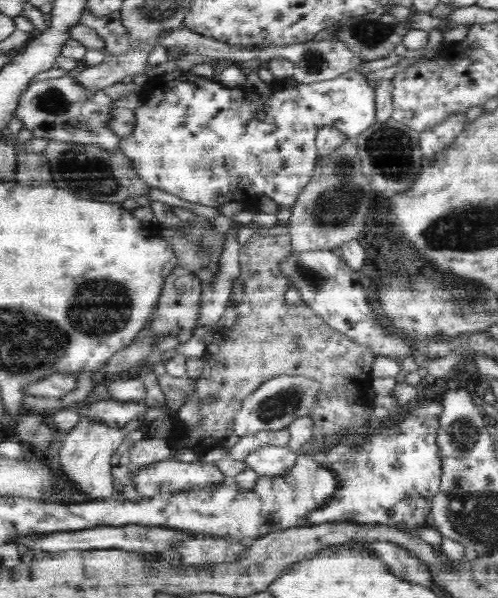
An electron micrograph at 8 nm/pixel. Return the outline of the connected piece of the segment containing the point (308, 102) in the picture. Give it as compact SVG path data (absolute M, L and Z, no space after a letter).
M356 70L346 71L333 79L310 84L295 83L295 81L289 79L273 79L272 82L268 83L268 93L256 93L256 90L254 90L252 91L252 97L246 95L246 91L242 91L242 89L224 89L224 86L199 76L194 76L186 82L177 81L173 79L173 76L172 74L166 74L165 79L144 82L143 93L140 96L143 104L135 110L137 121L135 128L129 136L121 139L119 149L122 149L122 153L129 157L137 175L152 188L176 195L176 197L192 203L208 205L208 207L218 208L222 205L228 205L232 201L239 201L245 207L244 209L260 209L259 202L263 197L266 197L272 200L276 207L290 209L297 202L298 196L302 194L302 191L305 191L314 179L314 170L318 164L315 137L323 127L336 129L351 138L363 134L366 129L377 123L375 119L377 97L374 90L367 83L366 76Z

